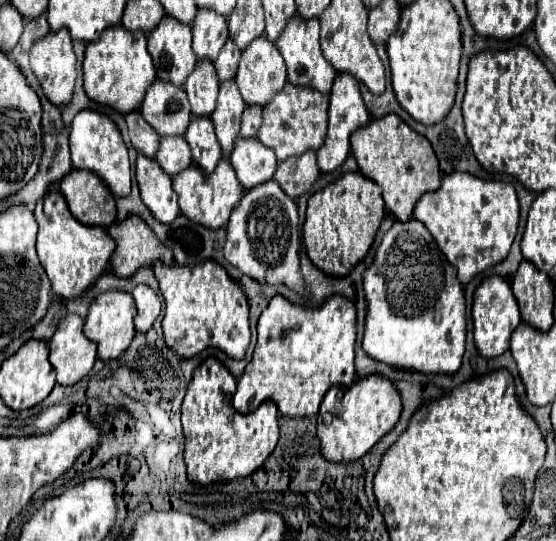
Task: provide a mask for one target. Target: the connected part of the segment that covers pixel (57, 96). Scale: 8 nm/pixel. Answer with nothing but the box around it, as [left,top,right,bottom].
[31,30,75,106]

